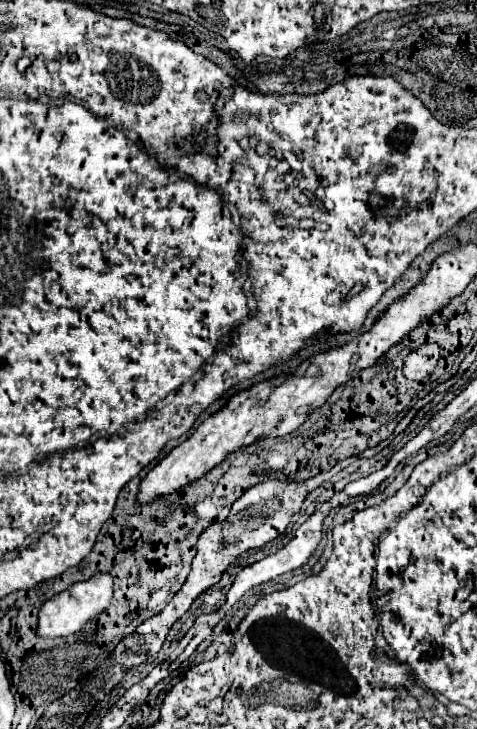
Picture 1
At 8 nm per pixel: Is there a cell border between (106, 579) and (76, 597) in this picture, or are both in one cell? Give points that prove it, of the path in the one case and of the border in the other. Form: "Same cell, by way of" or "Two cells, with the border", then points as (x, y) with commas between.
Same cell, by way of (80, 592)

